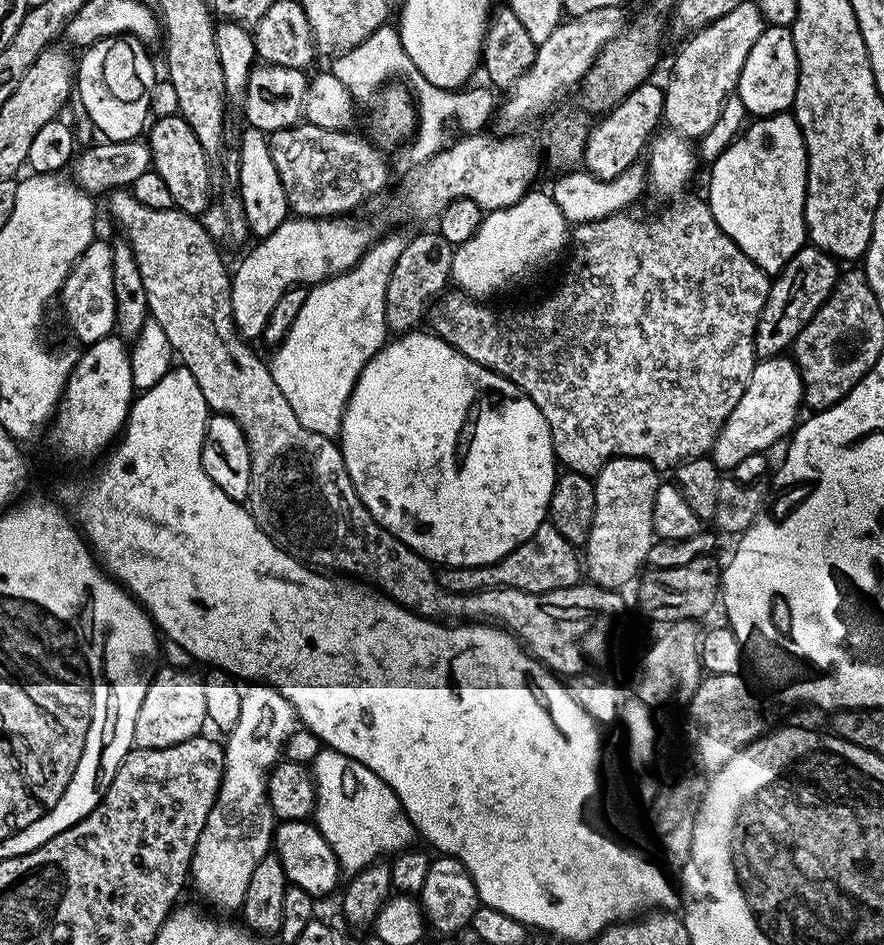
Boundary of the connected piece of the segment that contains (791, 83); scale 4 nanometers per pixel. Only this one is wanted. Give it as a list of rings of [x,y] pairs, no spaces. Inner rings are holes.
[[[765,27],[758,42],[750,46],[750,54],[746,54],[746,62],[742,66],[735,93],[740,96],[746,112],[753,117],[763,118],[787,113],[796,102],[799,69],[791,27]]]

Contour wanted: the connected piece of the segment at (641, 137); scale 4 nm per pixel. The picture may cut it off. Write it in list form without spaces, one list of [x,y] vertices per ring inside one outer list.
[[[645,82],[639,84],[625,100],[607,109],[607,111],[600,116],[602,118],[596,125],[594,123],[591,125],[588,141],[584,147],[584,159],[582,161],[583,167],[588,174],[594,175],[602,180],[614,180],[617,179],[628,166],[641,159],[642,153],[649,147],[654,133],[661,127],[664,118],[664,88],[661,87],[661,85],[658,86],[652,83],[653,82]]]

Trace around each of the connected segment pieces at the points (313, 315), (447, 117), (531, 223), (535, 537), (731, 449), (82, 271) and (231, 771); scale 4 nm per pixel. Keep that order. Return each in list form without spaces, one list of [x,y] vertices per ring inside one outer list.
[[[398,232],[379,237],[369,248],[368,253],[354,267],[341,276],[332,276],[321,284],[308,288],[306,302],[302,302],[302,311],[294,318],[294,326],[286,334],[286,338],[275,349],[270,359],[272,377],[278,382],[278,390],[286,394],[286,402],[290,402],[290,410],[298,414],[298,422],[306,426],[306,430],[317,432],[323,436],[339,437],[344,411],[348,405],[350,394],[356,385],[360,372],[370,362],[370,358],[379,352],[386,343],[389,328],[386,322],[386,286],[389,285],[391,271],[395,262],[406,248],[409,237]]]
[[[386,23],[374,34],[359,43],[354,49],[344,52],[340,56],[333,57],[330,62],[330,70],[336,78],[348,90],[354,100],[363,102],[371,101],[384,85],[398,79],[402,81],[411,92],[417,109],[417,125],[411,140],[405,145],[406,160],[412,168],[417,168],[436,156],[441,150],[448,146],[449,136],[446,136],[446,124],[454,122],[460,132],[464,134],[476,134],[495,115],[498,100],[495,100],[495,91],[491,87],[473,86],[464,89],[447,89],[434,86],[426,80],[418,68],[411,62],[410,56],[406,54],[401,44],[399,29],[391,23]]]
[[[529,191],[517,204],[508,208],[494,208],[485,215],[476,233],[466,242],[455,245],[451,283],[467,296],[488,298],[495,292],[504,292],[515,286],[519,280],[535,274],[539,268],[544,268],[560,251],[565,251],[570,240],[570,221],[564,216],[551,195],[544,192]]]
[[[545,522],[530,534],[530,538],[526,538],[526,542],[510,550],[510,554],[498,562],[482,566],[444,566],[436,572],[436,580],[454,594],[470,594],[487,588],[513,588],[527,592],[562,590],[581,583],[582,556],[577,545],[566,542],[551,522]]]
[[[791,355],[757,359],[750,382],[742,398],[738,398],[738,406],[730,410],[730,418],[726,418],[714,442],[710,453],[712,461],[722,470],[731,470],[738,466],[738,462],[742,462],[742,458],[750,458],[750,454],[767,453],[768,448],[774,447],[780,439],[783,441],[795,429],[798,423],[796,415],[803,404],[802,378]]]
[[[93,239],[90,246],[76,260],[72,272],[60,288],[59,303],[64,303],[64,316],[72,327],[72,332],[81,340],[81,345],[87,346],[109,335],[116,327],[116,311],[114,310],[114,254],[109,241]]]
[[[252,682],[241,694],[238,724],[227,733],[224,744],[224,781],[216,795],[210,818],[202,826],[198,846],[192,855],[190,884],[212,908],[239,913],[246,898],[246,886],[254,866],[269,855],[274,844],[274,817],[268,801],[268,773],[280,763],[284,745],[296,732],[296,708],[276,688]]]

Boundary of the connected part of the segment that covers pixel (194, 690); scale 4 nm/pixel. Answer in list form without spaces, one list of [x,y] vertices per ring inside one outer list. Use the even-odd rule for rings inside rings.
[[[164,666],[153,675],[152,685],[146,690],[146,698],[142,698],[142,706],[138,710],[138,719],[134,721],[133,745],[146,750],[162,750],[170,746],[178,746],[178,742],[186,742],[190,738],[201,735],[209,723],[206,714],[205,691],[203,679],[198,675],[191,676],[188,670],[176,666]]]

